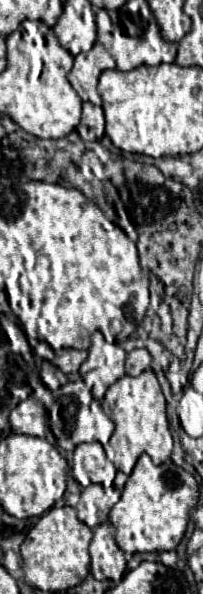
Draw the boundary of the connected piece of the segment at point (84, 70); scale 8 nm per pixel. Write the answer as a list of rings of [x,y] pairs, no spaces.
[[[96,43],[88,53],[76,55],[68,81],[74,87],[74,91],[80,95],[82,101],[100,105],[102,99],[96,89],[98,77],[104,69],[114,69],[114,67],[116,67],[116,63],[114,63],[112,55],[100,43]]]

